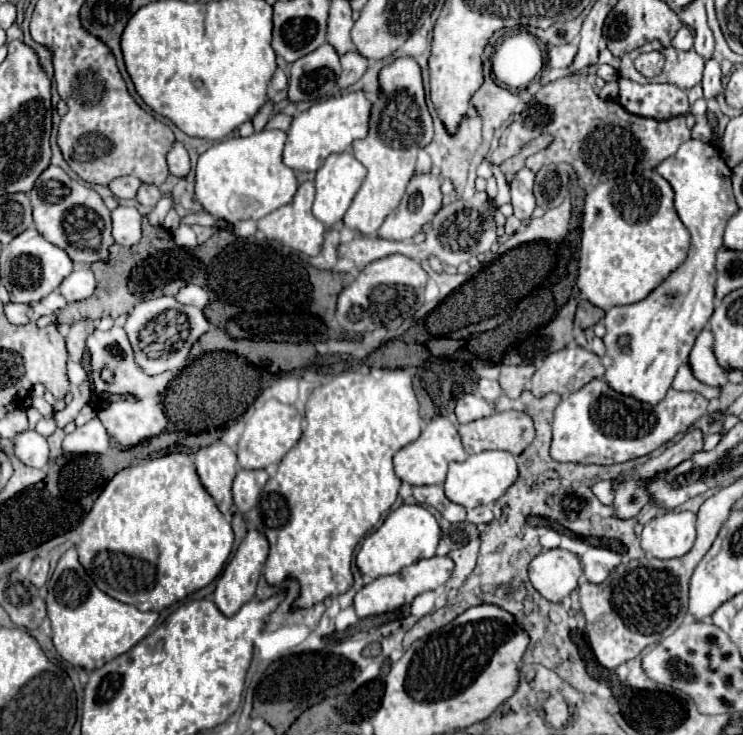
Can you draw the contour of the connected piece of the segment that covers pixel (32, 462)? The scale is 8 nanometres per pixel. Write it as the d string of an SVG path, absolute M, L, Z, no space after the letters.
M35 430L19 434L13 440L13 444L15 444L15 456L21 462L41 470L49 468L49 444L43 436L35 434Z

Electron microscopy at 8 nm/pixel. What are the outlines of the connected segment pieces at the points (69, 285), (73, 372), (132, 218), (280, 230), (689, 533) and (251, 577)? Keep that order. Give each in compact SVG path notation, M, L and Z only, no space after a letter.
M89 266L75 268L59 286L59 292L67 298L67 302L79 302L93 294L95 290L95 276Z
M67 362L67 378L71 386L81 386L87 380L87 372L77 362Z
M117 206L111 212L113 240L121 246L133 246L141 240L141 212L131 206Z
M303 182L293 198L291 204L285 204L285 208L277 208L275 212L263 216L257 222L257 228L271 240L277 240L293 250L299 250L307 256L317 256L323 244L323 234L325 234L325 226L311 214L311 206L313 206L313 198L315 198L315 186L313 182Z
M663 514L653 518L641 534L641 548L655 558L679 558L693 548L695 542L695 514Z
M249 530L245 540L239 544L237 552L233 554L233 558L229 560L229 564L225 566L223 574L217 580L217 588L213 592L213 602L215 606L225 614L225 616L233 616L245 602L251 602L255 598L255 588L261 576L261 570L265 566L269 554L269 544L265 540L265 536L261 536L255 530Z

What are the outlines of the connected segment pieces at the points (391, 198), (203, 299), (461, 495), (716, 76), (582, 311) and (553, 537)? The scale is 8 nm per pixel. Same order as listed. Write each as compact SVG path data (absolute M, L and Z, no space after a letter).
M397 58L381 70L379 82L385 108L381 114L371 114L367 138L355 140L351 146L353 156L367 168L367 178L353 198L343 222L345 228L361 234L377 234L381 222L399 206L405 186L415 172L419 146L433 140L433 120L427 112L419 64L413 58Z
M187 284L187 286L179 288L175 298L181 304L191 304L191 306L197 306L197 308L205 308L207 302L209 302L207 292L201 286L195 286L195 284Z
M481 452L481 454L467 454L465 462L451 462L447 480L445 480L445 494L451 502L461 504L463 508L475 508L479 504L491 504L501 498L507 488L519 478L515 456L509 452Z
M709 58L705 62L703 92L705 92L705 98L713 98L721 92L721 66L719 66L717 58Z
M581 300L579 308L577 308L577 314L575 314L575 326L581 328L581 330L585 330L589 326L595 326L603 316L605 316L605 312L601 308L593 306L587 300Z
M551 528L541 530L541 546L543 546L545 550L557 548L557 546L559 546L559 534L557 534L555 530L551 530Z

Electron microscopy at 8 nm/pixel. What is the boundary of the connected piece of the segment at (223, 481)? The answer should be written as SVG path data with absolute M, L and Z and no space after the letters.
M213 442L195 452L195 466L205 490L213 496L217 508L231 516L231 484L237 474L237 456L233 448L223 442Z

